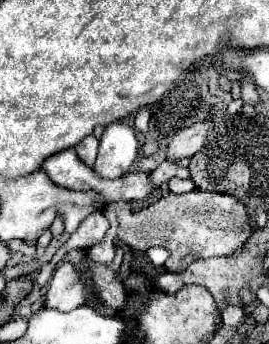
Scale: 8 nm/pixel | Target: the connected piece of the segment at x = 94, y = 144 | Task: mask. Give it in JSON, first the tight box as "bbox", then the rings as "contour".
{"bbox":[74,134,98,168],"contour":[[[90,134],[80,144],[76,144],[74,150],[80,156],[80,160],[92,168],[94,166],[94,160],[96,160],[96,154],[98,154],[98,140]]]}

